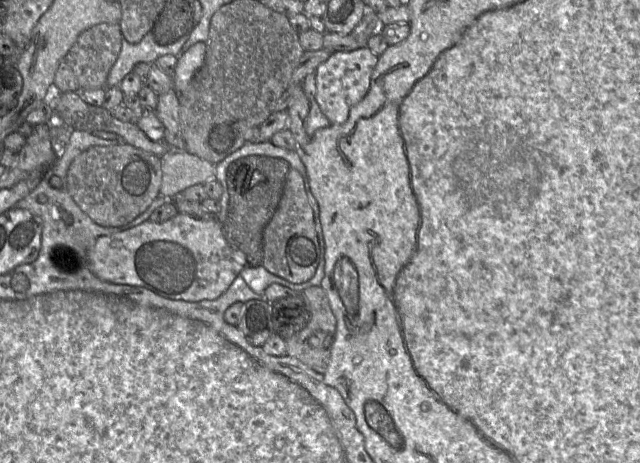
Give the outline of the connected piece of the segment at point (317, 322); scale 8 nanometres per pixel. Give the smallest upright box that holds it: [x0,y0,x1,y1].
[285,285,336,375]

